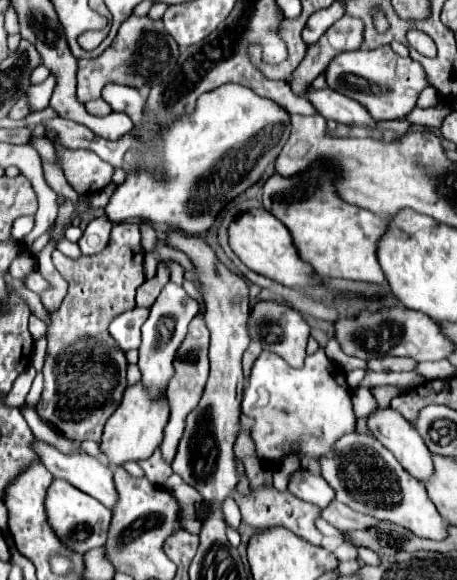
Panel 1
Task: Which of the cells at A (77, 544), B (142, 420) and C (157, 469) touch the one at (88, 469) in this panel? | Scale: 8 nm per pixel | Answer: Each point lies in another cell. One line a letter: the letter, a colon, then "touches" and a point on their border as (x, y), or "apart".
A: touches (84, 492)
B: touches (108, 465)
C: apart

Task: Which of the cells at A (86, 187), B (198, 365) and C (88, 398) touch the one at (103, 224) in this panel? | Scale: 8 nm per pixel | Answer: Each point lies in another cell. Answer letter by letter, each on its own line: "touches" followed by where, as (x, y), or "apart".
A: apart
B: apart
C: touches (106, 245)

